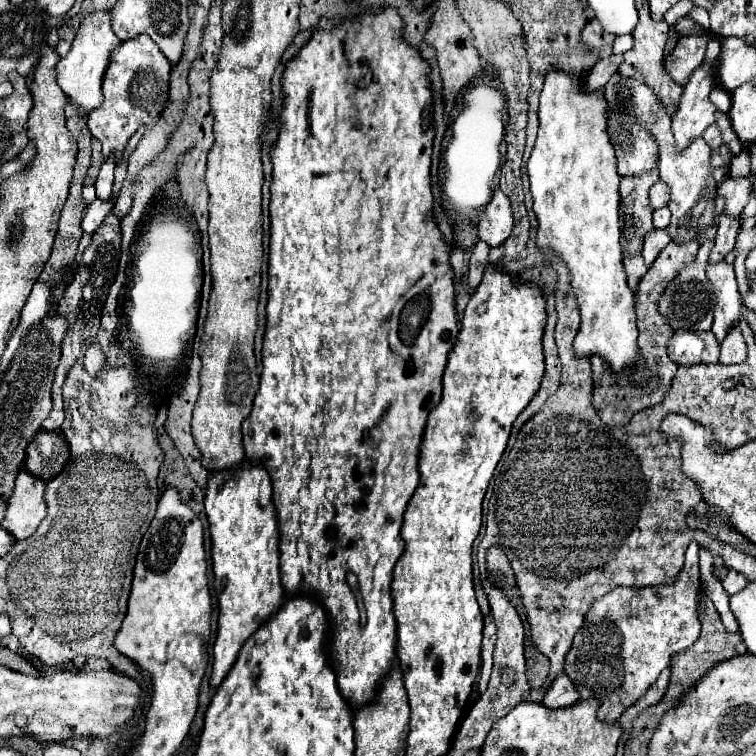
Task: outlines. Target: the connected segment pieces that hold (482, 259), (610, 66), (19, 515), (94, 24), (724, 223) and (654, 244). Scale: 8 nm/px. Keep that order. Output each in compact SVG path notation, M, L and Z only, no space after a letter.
M479 241L475 247L473 247L473 255L471 255L471 261L469 261L469 275L467 275L467 281L469 281L469 287L477 287L483 279L483 273L485 273L485 267L489 263L489 251L491 247L483 241Z
M611 55L607 59L599 59L585 77L587 91L601 91L605 87L605 83L611 79L611 75L617 71L621 61L623 61L621 55Z
M21 469L15 481L13 495L9 497L7 513L1 521L1 527L7 529L15 539L27 539L37 531L45 517L45 483L33 477L29 471Z
M93 11L91 15L87 15L83 19L83 23L73 39L69 55L57 63L59 87L65 91L65 95L69 99L73 99L73 103L77 103L77 107L85 115L103 103L103 93L101 93L103 75L105 75L111 55L113 55L115 47L119 47L119 43L121 43L119 37L111 29L111 13L109 11Z
M721 215L719 229L717 229L717 237L715 237L715 245L713 245L711 255L709 255L709 263L711 265L723 261L725 255L729 251L733 251L737 233L739 233L739 219L731 219L727 215Z
M653 229L645 235L645 243L643 243L643 259L645 259L645 267L651 267L651 263L657 259L657 255L667 247L669 243L669 235L665 229Z

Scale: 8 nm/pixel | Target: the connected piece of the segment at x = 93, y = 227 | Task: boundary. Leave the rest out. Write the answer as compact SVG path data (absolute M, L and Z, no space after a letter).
M95 199L95 201L87 207L87 211L85 211L85 217L83 217L83 221L81 221L81 229L83 229L85 233L89 233L89 235L95 233L111 211L113 211L113 201Z

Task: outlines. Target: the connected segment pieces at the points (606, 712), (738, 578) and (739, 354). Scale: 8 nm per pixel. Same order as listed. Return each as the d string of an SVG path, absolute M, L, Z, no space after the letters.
M691 543L685 565L673 583L643 589L615 587L591 605L567 653L565 673L581 699L595 697L601 701L597 719L617 721L655 683L659 673L669 667L671 655L695 643L701 629L697 619L699 589L699 545Z
M731 569L731 571L727 573L727 577L723 579L723 589L725 589L729 595L733 595L733 593L741 591L741 589L745 587L745 583L747 583L747 577Z
M735 327L729 331L725 341L721 343L721 359L719 363L723 365L739 365L747 361L747 347L743 341L741 331Z

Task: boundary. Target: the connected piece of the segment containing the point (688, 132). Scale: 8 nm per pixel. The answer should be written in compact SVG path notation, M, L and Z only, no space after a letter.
M699 67L691 73L683 85L683 95L675 113L671 115L671 131L675 135L675 147L679 151L691 145L691 139L703 135L703 131L715 121L715 105L709 101L709 93L715 87L715 75L707 67Z

